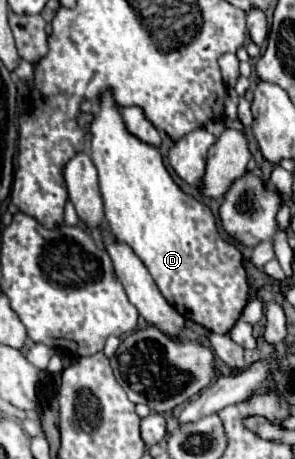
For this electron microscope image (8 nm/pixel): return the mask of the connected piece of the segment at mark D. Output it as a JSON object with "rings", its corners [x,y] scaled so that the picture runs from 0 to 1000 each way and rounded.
{"rings":[[[353,196],[332,214],[332,244],[305,270],[305,336],[332,370],[339,418],[353,436],[353,471],[380,510],[447,536],[461,558],[508,588],[549,645],[624,688],[644,693],[712,723],[773,728],[800,706],[814,680],[841,654],[841,614],[820,580],[820,558],[800,536],[759,527],[732,501],[725,466],[705,449],[678,444],[651,427],[631,427],[583,392],[556,366],[549,340],[529,318],[468,305],[427,283],[427,270],[407,248],[407,231],[386,218],[380,196]]]}

